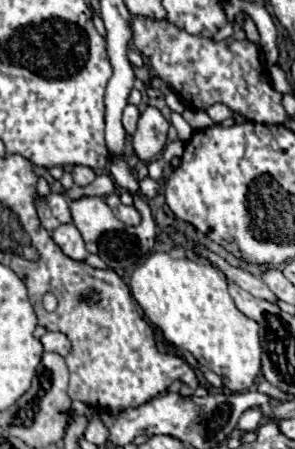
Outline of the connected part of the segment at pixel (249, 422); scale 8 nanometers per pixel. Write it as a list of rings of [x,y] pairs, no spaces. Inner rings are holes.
[[[256,406],[252,410],[246,410],[242,416],[240,416],[240,422],[238,422],[238,430],[242,432],[250,432],[250,430],[256,430],[264,420],[264,414],[260,414],[260,410],[256,410]]]

